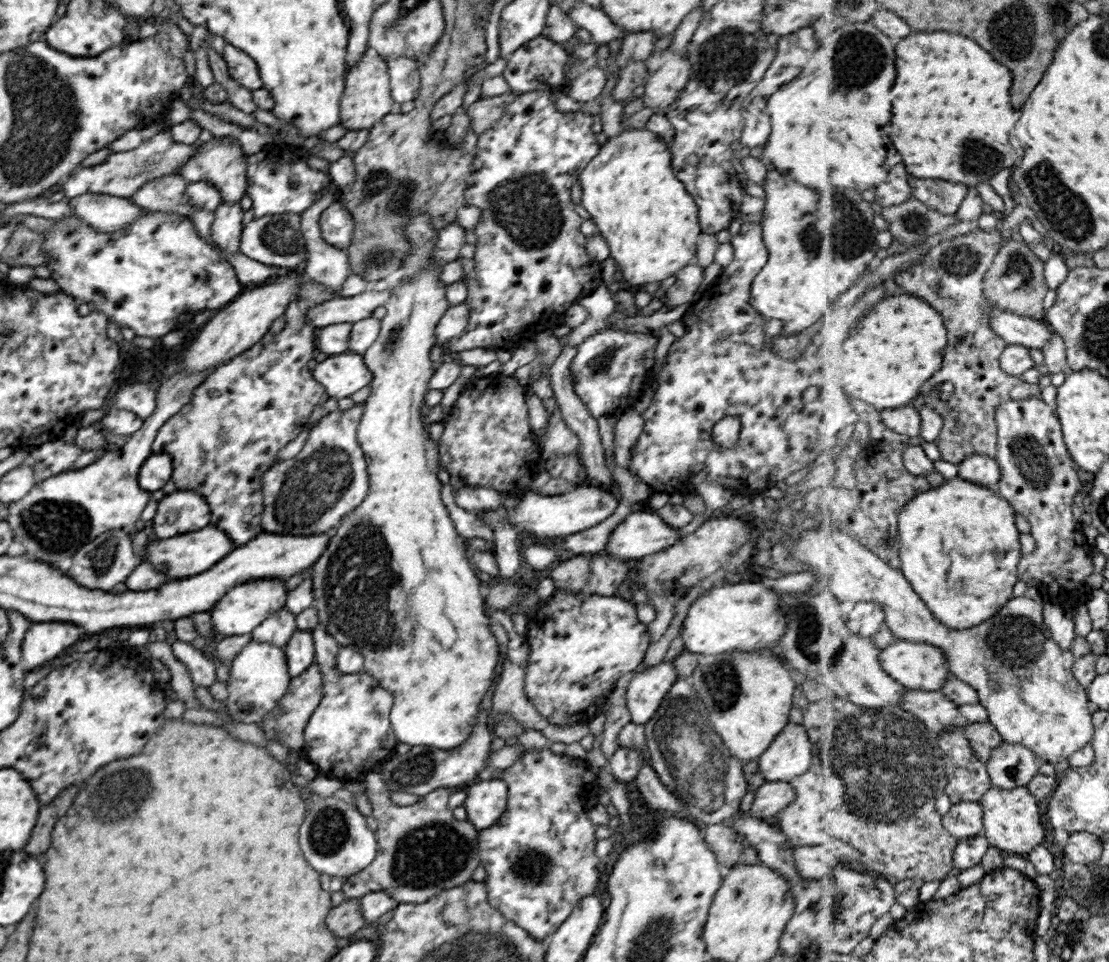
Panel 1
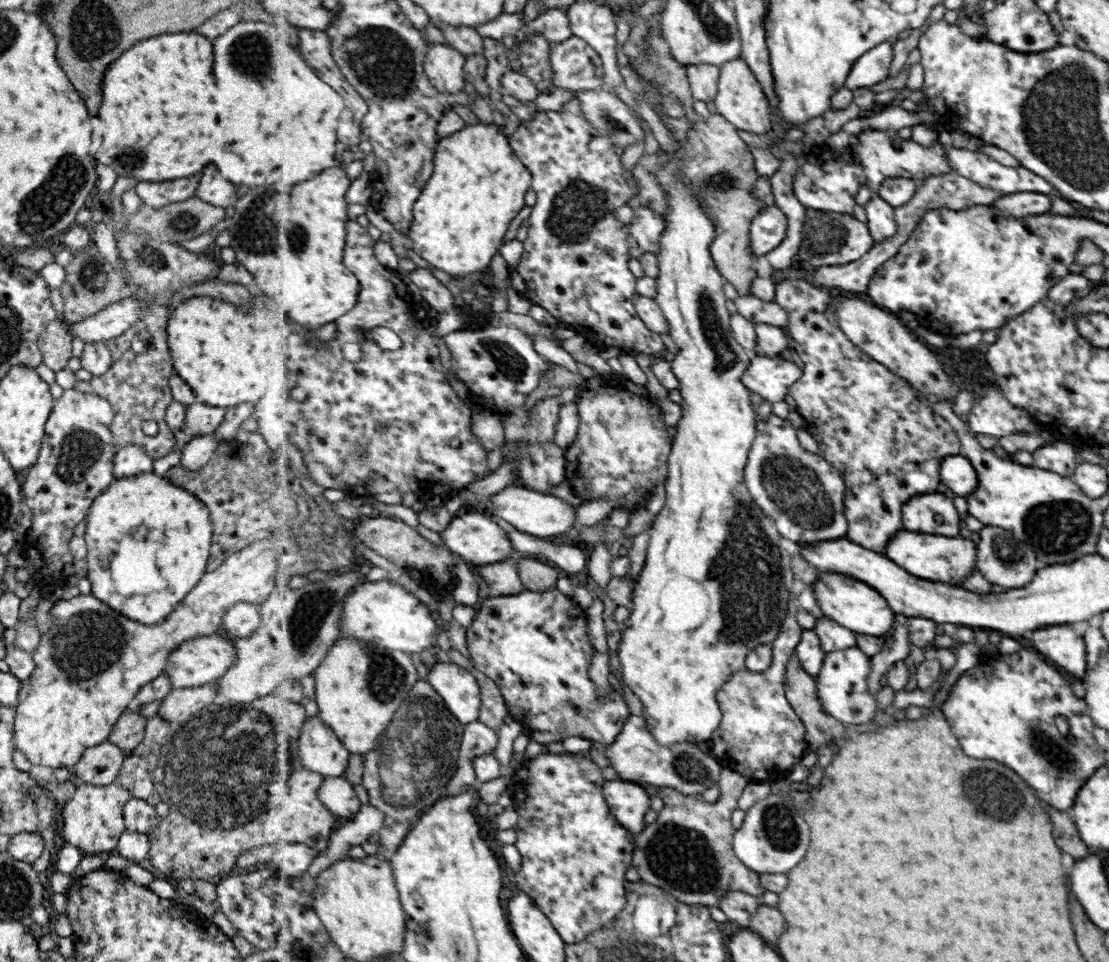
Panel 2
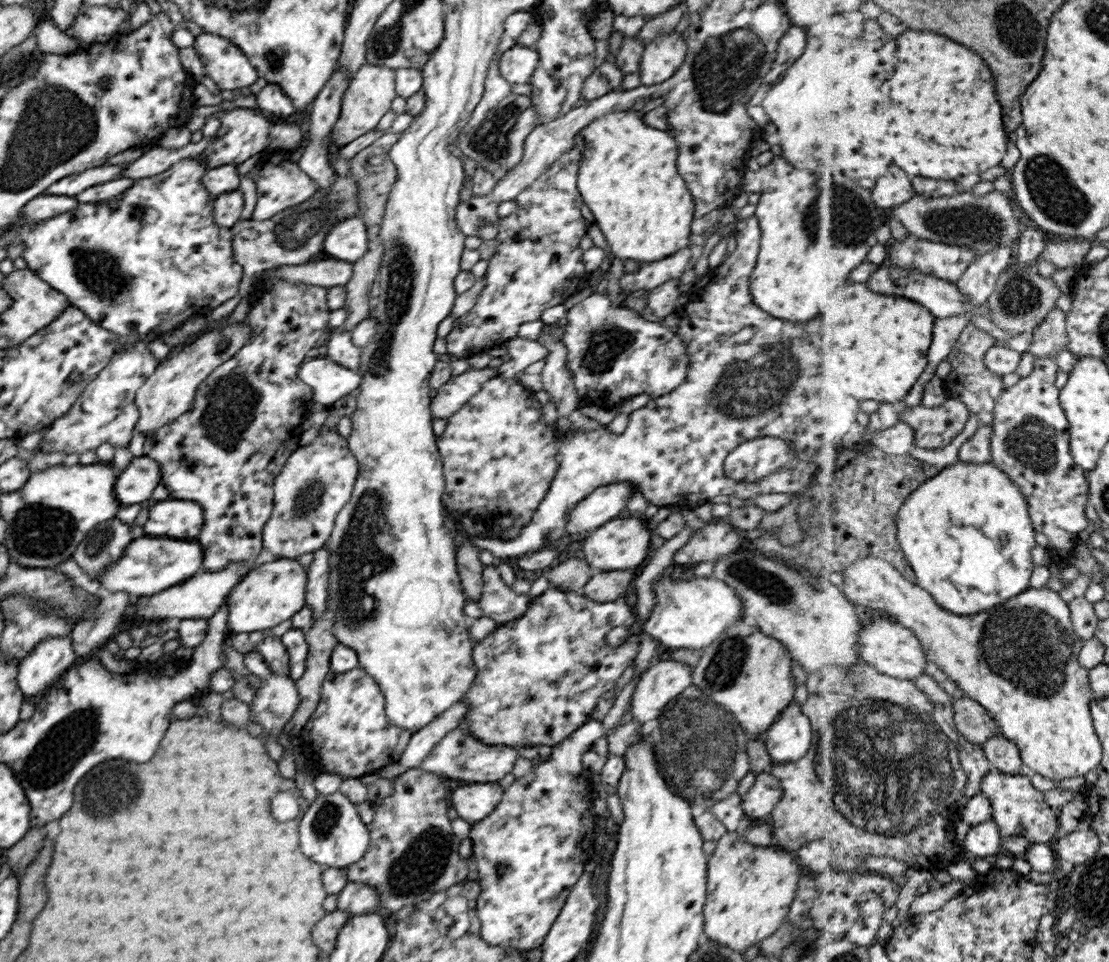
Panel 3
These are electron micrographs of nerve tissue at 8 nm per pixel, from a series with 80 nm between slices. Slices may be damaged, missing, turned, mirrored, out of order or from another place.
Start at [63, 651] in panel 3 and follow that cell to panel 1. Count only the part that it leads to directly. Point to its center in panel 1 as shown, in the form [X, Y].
[44, 641]

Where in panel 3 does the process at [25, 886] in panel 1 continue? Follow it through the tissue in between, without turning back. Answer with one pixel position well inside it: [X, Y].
[1, 910]

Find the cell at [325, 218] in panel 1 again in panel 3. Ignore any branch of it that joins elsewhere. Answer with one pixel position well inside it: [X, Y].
[346, 240]

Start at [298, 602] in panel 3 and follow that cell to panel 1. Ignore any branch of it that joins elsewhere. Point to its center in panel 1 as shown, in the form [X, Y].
[242, 608]

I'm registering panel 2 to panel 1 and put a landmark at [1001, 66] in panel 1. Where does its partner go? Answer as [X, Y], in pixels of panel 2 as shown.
[107, 66]

